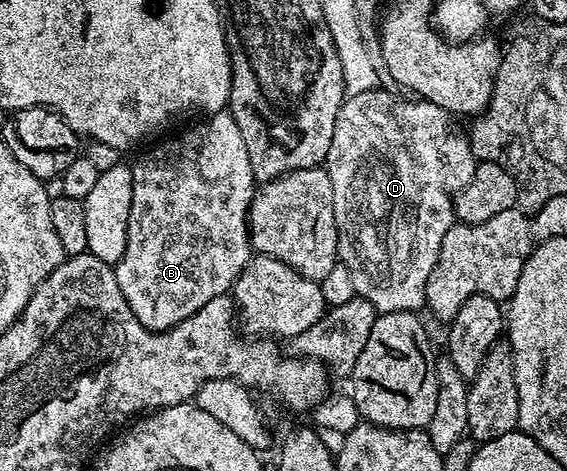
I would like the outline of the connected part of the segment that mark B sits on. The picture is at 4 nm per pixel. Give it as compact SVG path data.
M228 110L218 111L216 115L202 118L194 127L189 127L186 131L181 131L178 135L173 135L170 139L162 138L162 143L154 142L150 151L145 151L137 160L132 160L133 184L131 185L131 217L127 217L127 245L123 249L123 255L119 262L115 264L115 274L119 281L119 293L127 301L133 316L148 331L169 331L179 321L191 317L211 297L219 297L226 294L232 288L233 282L239 277L251 258L251 248L249 246L249 206L253 200L255 190L255 180L251 161L247 157L247 145L243 145L243 133L239 133L239 125L235 125L232 115Z

